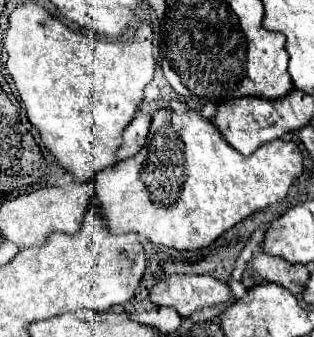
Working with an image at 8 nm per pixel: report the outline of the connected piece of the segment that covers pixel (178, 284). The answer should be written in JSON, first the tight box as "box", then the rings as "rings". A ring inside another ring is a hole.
{"box":[151,276,231,318],"rings":[[[171,276],[151,288],[153,304],[175,308],[183,318],[203,308],[227,304],[231,298],[231,288],[211,276]]]}

